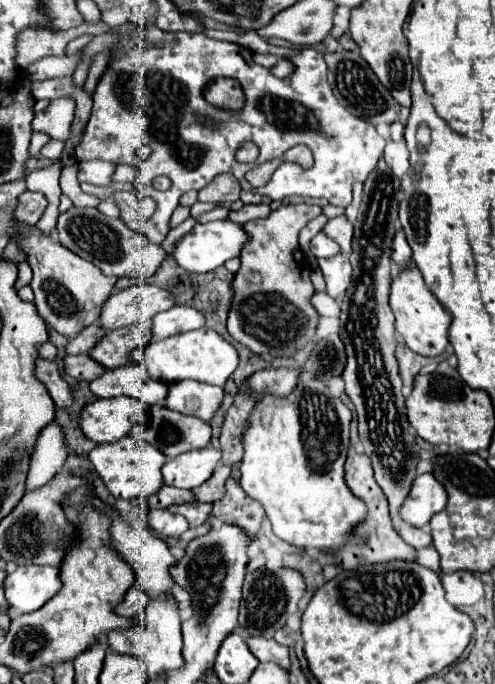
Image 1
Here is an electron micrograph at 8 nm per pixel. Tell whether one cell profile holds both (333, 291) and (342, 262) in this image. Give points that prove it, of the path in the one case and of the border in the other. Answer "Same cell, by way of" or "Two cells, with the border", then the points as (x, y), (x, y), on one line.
Same cell, by way of (336, 276)

